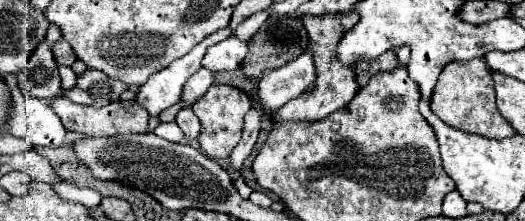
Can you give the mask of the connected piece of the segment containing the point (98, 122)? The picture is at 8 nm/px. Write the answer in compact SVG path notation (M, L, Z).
M57 96L57 98L49 100L49 106L61 118L61 122L67 130L75 130L75 132L81 132L87 136L117 136L117 134L145 134L145 132L149 132L149 128L147 128L149 114L145 112L145 108L141 108L141 104L135 104L135 100L131 100L131 102L117 100L117 102L111 102L109 106L97 110L97 108L75 104L65 96Z

